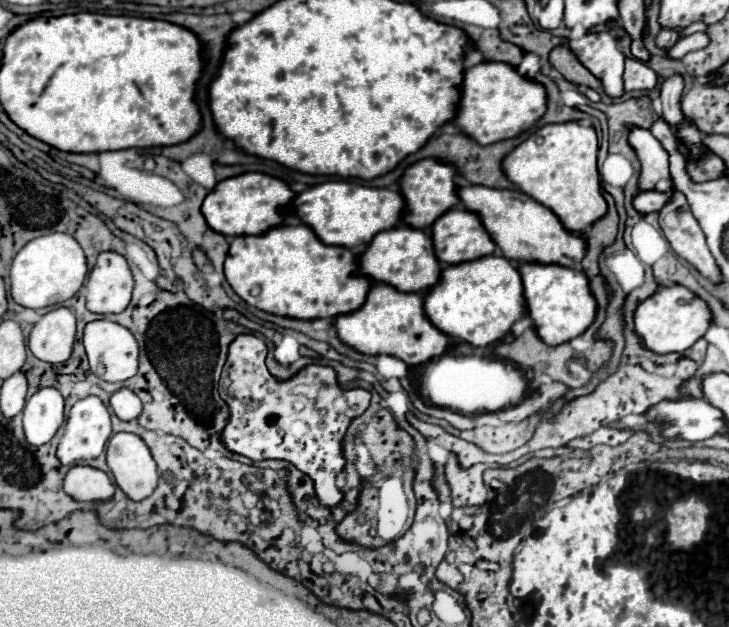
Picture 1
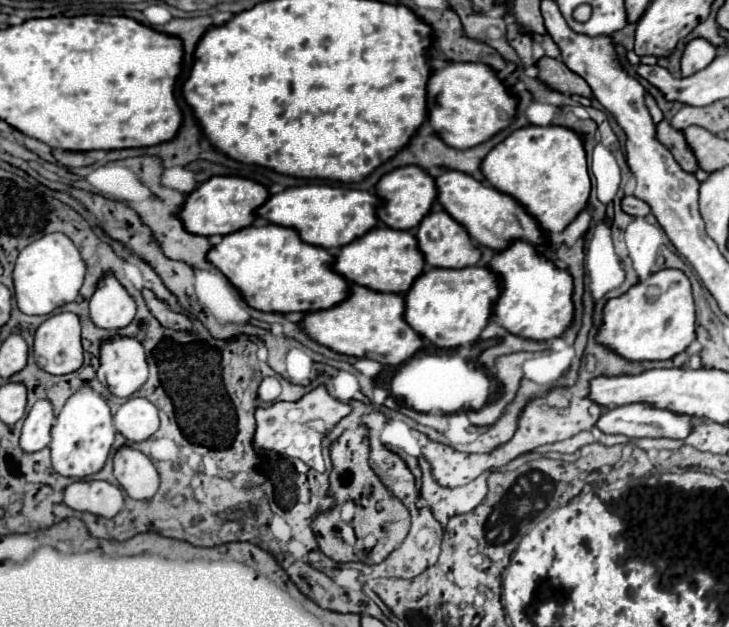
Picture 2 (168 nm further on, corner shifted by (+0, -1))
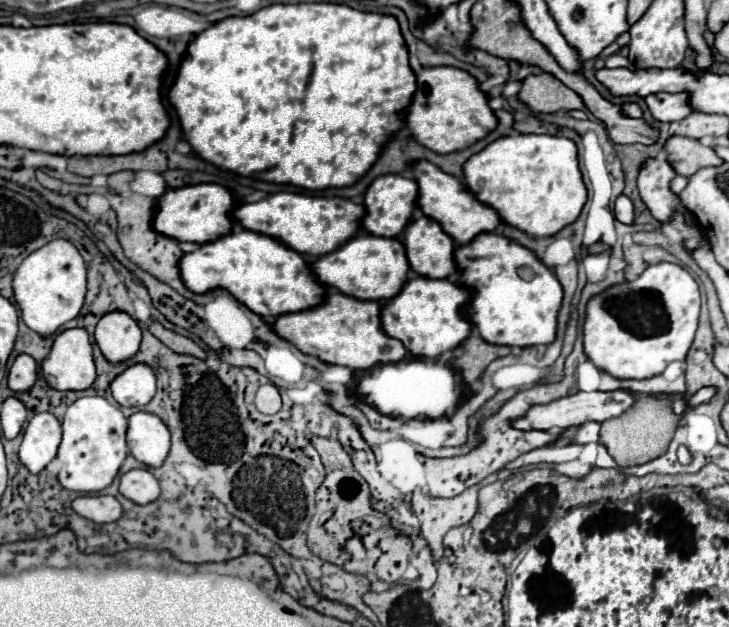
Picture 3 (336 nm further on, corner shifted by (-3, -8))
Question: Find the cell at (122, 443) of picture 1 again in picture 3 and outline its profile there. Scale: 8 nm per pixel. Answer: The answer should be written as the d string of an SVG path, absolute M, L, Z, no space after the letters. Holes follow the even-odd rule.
M134 468L120 476L120 494L136 504L150 504L160 496L160 484L146 468Z

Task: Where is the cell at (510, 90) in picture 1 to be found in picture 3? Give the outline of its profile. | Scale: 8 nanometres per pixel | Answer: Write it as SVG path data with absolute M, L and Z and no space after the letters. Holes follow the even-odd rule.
M424 68L418 74L418 90L408 108L406 126L428 150L436 154L452 154L488 136L498 126L498 118L472 74L460 68Z

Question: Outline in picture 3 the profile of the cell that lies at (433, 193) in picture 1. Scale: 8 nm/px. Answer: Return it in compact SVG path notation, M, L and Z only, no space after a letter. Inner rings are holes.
M400 174L380 176L366 190L366 198L364 198L366 216L362 220L362 228L372 232L372 234L376 234L376 236L398 238L398 236L402 236L402 232L410 224L412 214L418 208L416 202L418 202L418 184L416 184L416 180L404 178Z

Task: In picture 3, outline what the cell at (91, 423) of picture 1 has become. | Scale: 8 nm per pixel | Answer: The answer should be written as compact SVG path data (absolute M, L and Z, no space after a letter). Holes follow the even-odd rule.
M102 396L78 398L66 410L62 420L62 442L56 456L60 460L60 484L74 492L100 492L110 486L128 454L124 432L126 416L120 408L112 406Z

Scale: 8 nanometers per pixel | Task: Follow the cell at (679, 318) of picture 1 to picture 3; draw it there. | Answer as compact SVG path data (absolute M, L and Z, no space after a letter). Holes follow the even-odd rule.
M652 264L634 282L604 290L588 302L584 352L598 368L616 378L652 378L674 360L684 360L692 346L700 314L696 280L678 264Z

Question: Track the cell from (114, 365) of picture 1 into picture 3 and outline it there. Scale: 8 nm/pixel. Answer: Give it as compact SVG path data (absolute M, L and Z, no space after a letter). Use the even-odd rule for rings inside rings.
M134 364L126 368L122 374L118 374L110 382L110 390L114 400L120 406L144 406L152 400L156 392L156 376L154 370L148 364Z

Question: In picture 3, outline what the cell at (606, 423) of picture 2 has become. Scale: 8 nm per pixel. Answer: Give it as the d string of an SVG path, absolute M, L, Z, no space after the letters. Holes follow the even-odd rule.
M586 422L576 428L564 430L564 436L560 442L576 442L576 444L588 444L588 442L598 442L600 440L600 424L596 422Z

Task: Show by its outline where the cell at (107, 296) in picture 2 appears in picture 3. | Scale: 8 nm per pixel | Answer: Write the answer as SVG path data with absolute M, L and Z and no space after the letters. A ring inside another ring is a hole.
M114 310L100 318L94 338L110 362L122 362L136 354L142 330L132 316L122 310Z

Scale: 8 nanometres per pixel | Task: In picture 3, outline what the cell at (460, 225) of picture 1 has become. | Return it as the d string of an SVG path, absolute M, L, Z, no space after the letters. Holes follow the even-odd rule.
M420 216L404 230L404 244L410 268L426 278L454 278L460 270L454 260L454 240L442 226Z

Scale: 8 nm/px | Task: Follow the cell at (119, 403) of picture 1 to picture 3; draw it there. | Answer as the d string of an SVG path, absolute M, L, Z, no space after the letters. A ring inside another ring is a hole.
M136 412L128 418L126 444L138 462L160 466L170 450L170 432L156 414Z

